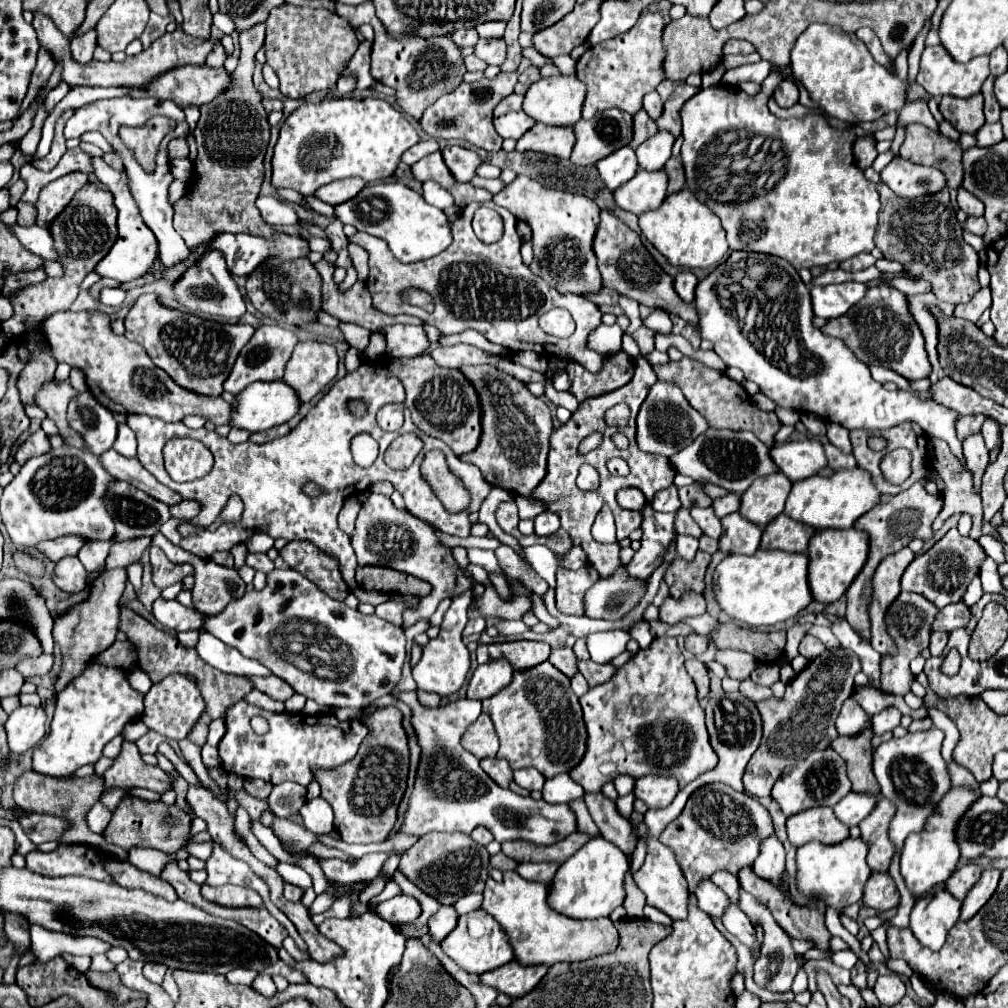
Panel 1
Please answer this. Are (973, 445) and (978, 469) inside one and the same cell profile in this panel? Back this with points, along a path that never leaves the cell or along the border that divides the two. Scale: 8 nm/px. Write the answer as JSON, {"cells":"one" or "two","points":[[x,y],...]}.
{"cells":"one","points":[[973,457]]}

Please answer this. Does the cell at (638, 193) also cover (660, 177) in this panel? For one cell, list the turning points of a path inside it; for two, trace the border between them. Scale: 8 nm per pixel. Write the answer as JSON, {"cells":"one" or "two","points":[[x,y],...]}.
{"cells":"one","points":[[649,184]]}

